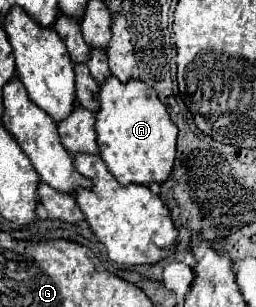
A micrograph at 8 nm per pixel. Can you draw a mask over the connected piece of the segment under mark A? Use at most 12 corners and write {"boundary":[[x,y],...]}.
{"boundary":[[142,81],[100,87],[100,157],[120,185],[162,185],[178,127]]}

